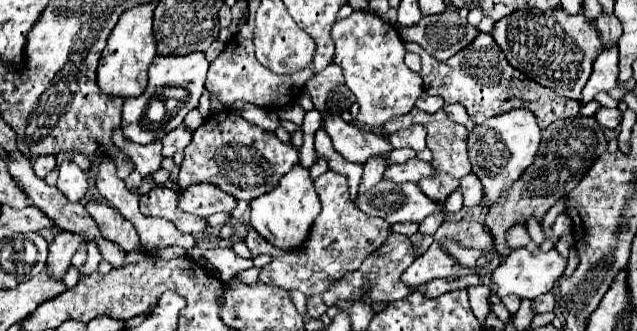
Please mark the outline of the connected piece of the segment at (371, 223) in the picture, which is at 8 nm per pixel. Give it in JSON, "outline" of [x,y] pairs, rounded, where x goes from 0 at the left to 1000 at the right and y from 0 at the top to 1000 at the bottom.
{"outline":[[[516,511],[513,523],[495,541],[495,571],[507,631],[498,668],[491,674],[491,692],[485,704],[485,734],[479,734],[476,752],[469,752],[466,764],[438,764],[438,752],[429,752],[429,740],[422,740],[413,716],[407,716],[407,704],[397,704],[394,692],[385,716],[385,740],[391,746],[397,776],[410,764],[429,776],[429,789],[410,813],[407,843],[413,855],[444,867],[451,879],[466,873],[482,897],[510,885],[526,849],[538,843],[542,825],[560,819],[570,782],[595,758],[608,728],[608,716],[614,710],[614,680],[608,668],[601,668],[598,656],[573,650],[554,619],[542,529],[532,529]]]}

